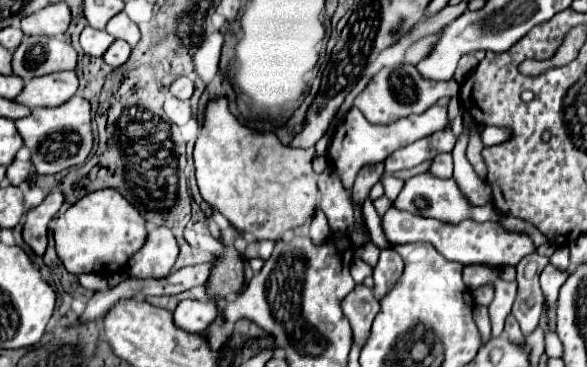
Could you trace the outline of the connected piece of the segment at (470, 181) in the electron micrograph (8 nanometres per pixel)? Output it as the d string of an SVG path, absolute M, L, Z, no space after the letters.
M464 114L464 134L458 138L452 154L454 154L454 176L458 178L460 190L470 198L472 204L488 204L490 200L490 186L476 176L472 170L472 164L466 158L466 146L468 146L468 130L466 122L470 122L470 114Z

